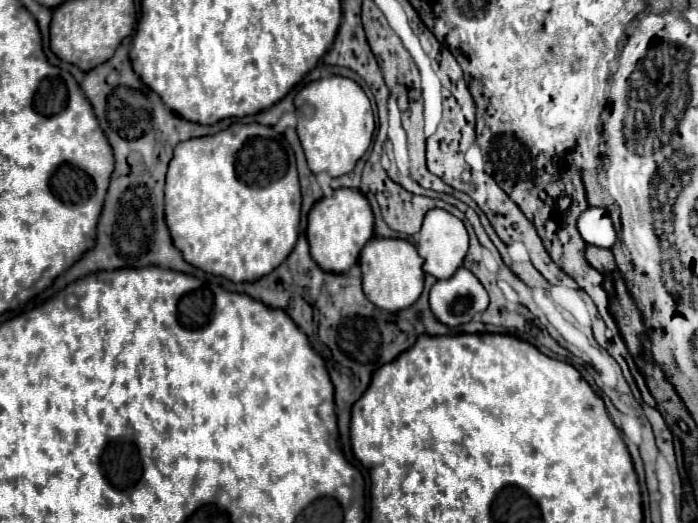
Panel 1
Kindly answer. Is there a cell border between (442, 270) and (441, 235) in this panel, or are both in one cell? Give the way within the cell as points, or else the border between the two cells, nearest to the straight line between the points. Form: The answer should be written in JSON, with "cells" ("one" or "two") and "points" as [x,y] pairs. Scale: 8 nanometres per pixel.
{"cells":"one","points":[[446,254]]}

